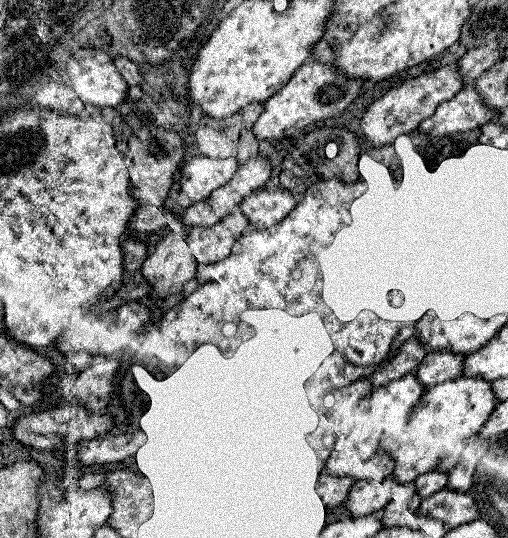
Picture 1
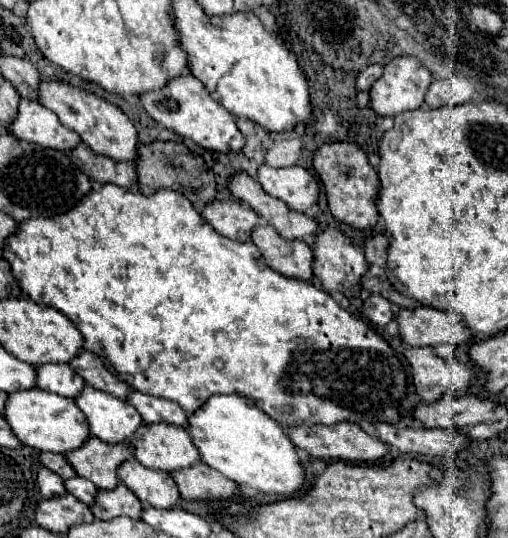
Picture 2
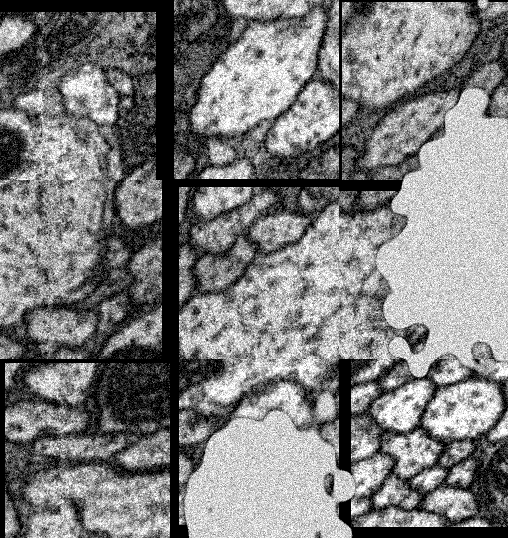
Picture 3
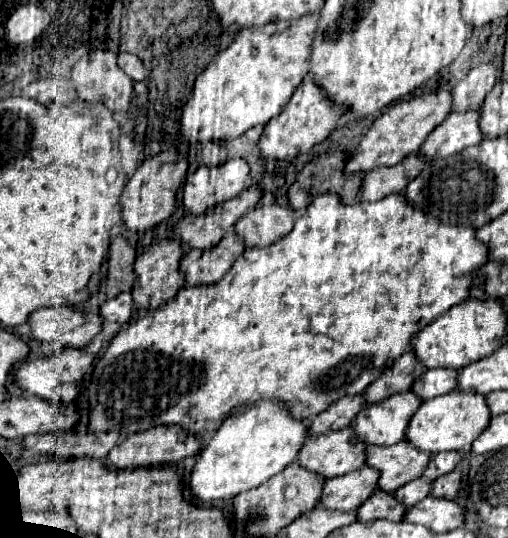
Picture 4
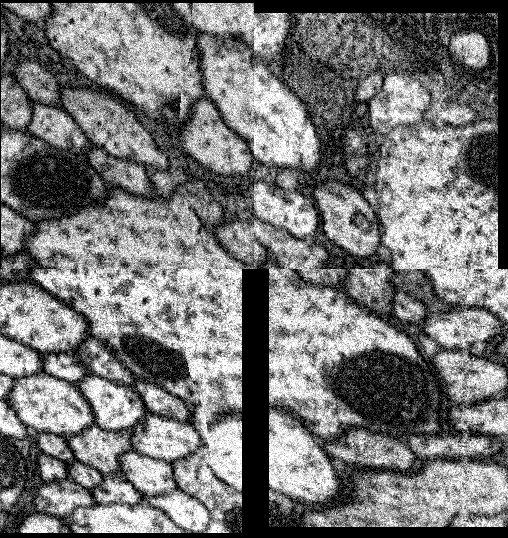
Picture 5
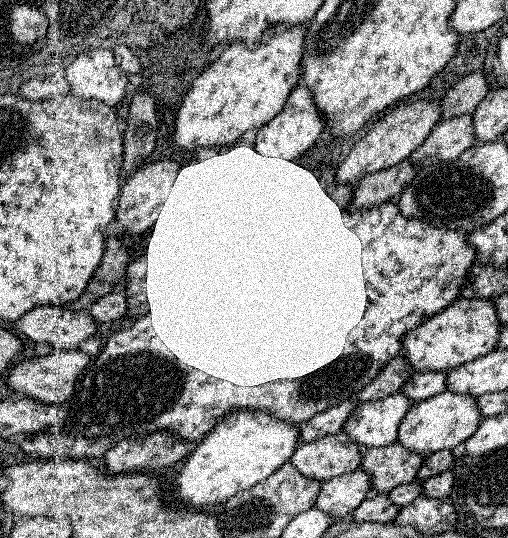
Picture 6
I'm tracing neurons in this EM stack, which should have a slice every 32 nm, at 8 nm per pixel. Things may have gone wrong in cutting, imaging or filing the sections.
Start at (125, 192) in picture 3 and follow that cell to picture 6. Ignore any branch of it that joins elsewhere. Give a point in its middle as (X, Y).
(151, 194)

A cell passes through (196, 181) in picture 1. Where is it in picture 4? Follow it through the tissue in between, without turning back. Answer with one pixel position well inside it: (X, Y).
(207, 186)

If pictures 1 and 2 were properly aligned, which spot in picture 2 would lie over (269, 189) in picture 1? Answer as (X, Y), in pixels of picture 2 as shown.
(225, 199)

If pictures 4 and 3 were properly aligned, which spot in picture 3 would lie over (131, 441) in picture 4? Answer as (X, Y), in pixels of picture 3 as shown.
(136, 445)

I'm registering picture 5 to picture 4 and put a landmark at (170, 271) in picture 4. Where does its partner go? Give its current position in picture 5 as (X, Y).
(352, 272)

